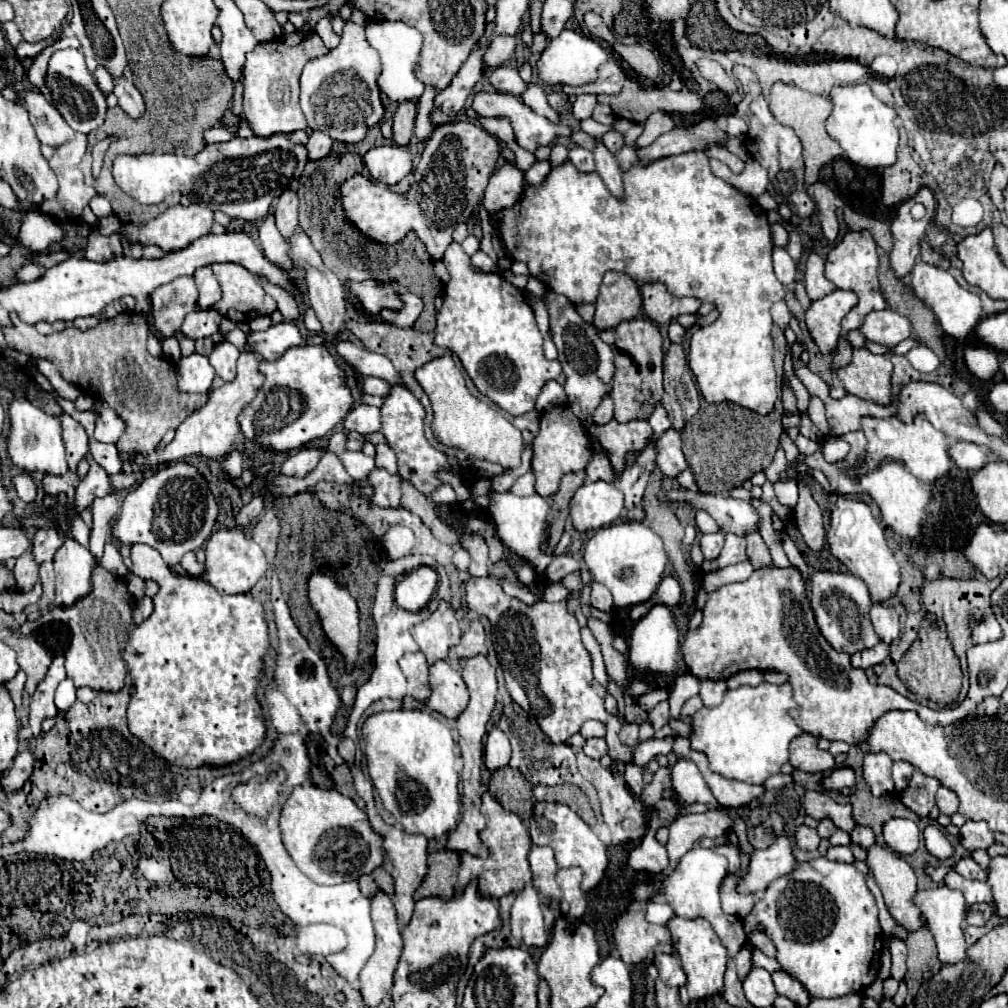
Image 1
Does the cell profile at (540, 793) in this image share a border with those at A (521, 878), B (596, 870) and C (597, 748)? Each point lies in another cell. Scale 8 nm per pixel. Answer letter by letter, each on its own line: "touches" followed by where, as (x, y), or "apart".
A: apart
B: touches (562, 803)
C: apart

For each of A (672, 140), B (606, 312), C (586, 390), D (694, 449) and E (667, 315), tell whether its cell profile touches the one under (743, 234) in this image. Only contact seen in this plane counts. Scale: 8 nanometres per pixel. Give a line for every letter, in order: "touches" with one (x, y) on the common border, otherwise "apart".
A: touches (670, 156)
B: touches (619, 272)
C: touches (562, 294)
D: touches (741, 405)
E: touches (669, 291)

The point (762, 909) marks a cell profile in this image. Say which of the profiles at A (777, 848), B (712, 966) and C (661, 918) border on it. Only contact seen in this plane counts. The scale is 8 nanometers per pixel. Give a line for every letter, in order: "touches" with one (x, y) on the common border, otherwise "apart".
A: touches (777, 878)
B: apart
C: apart

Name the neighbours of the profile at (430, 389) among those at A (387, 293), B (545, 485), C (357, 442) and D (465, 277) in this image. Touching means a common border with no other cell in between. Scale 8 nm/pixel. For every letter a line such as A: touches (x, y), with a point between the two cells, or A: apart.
A: apart
B: touches (539, 424)
C: apart
D: touches (503, 408)

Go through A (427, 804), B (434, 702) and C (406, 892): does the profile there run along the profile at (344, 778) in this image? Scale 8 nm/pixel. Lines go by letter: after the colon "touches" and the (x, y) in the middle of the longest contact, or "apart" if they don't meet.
A: apart
B: apart
C: touches (353, 784)

